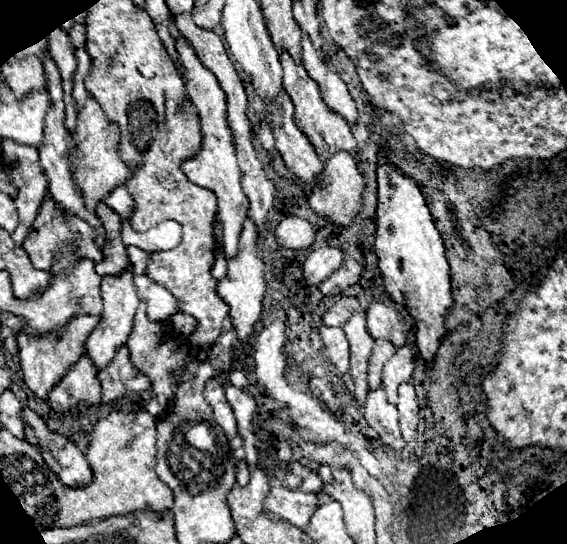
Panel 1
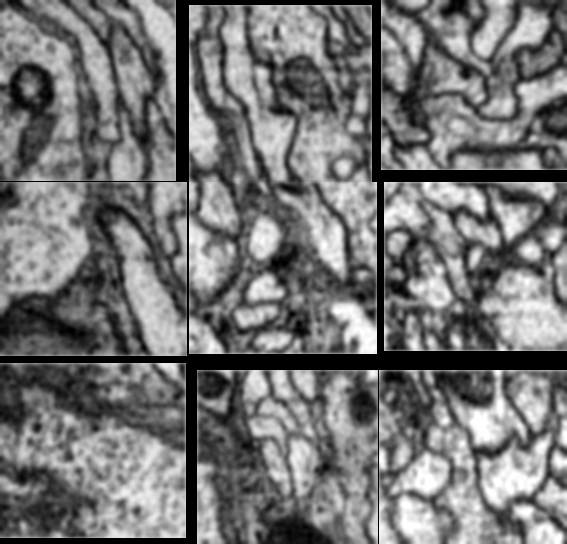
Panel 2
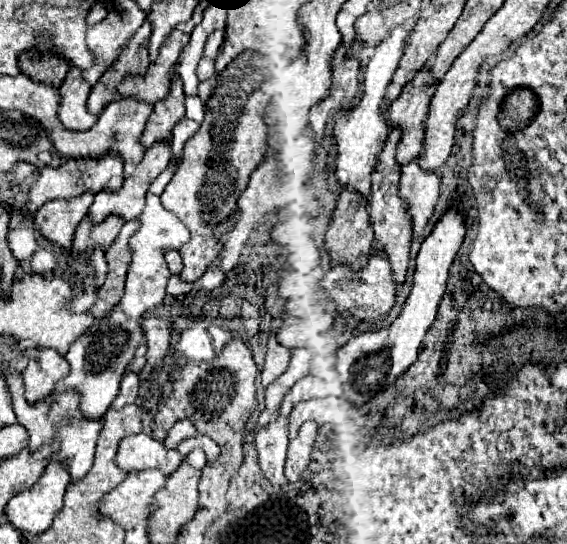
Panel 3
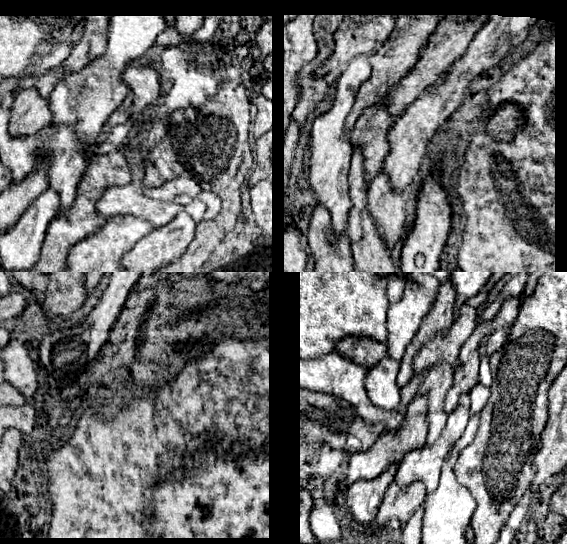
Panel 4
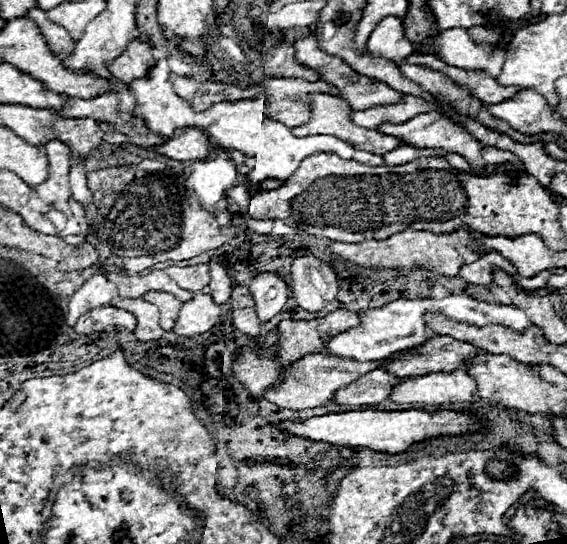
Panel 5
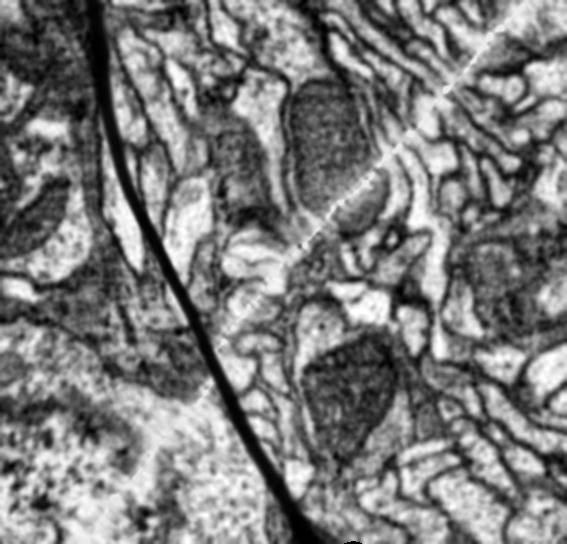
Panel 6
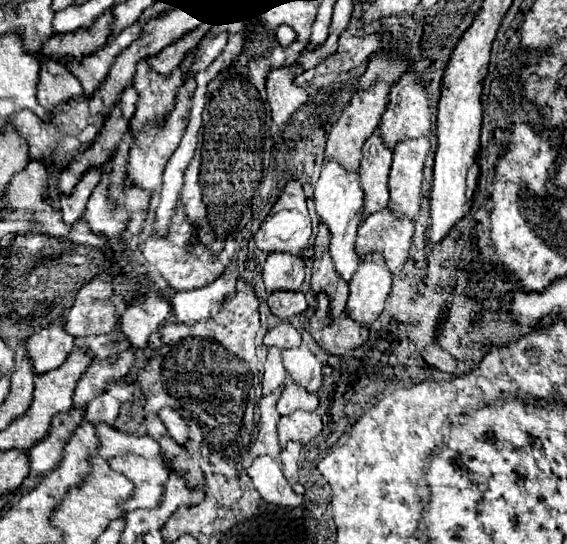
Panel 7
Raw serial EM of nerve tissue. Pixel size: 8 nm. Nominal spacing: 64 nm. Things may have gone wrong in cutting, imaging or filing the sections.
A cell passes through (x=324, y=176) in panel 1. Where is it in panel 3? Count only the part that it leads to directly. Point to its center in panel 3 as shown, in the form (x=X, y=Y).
(x=368, y=295)

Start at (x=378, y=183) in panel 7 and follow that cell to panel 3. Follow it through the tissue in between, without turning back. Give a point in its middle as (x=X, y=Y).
(x=406, y=113)

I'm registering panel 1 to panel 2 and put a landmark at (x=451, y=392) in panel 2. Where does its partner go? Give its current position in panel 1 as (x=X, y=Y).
(x=219, y=461)

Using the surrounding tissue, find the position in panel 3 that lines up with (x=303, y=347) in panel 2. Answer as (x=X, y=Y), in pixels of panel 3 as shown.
(x=267, y=347)

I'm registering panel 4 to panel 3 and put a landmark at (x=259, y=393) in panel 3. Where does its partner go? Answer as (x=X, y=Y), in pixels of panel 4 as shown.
(x=252, y=145)

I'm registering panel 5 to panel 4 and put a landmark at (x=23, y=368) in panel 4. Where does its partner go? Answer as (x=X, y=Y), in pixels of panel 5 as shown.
(x=199, y=322)

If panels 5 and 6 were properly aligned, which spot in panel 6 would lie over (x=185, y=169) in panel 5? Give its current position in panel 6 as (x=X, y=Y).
(x=387, y=340)

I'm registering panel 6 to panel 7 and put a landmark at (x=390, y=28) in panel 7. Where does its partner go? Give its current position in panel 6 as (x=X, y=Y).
(x=145, y=32)

